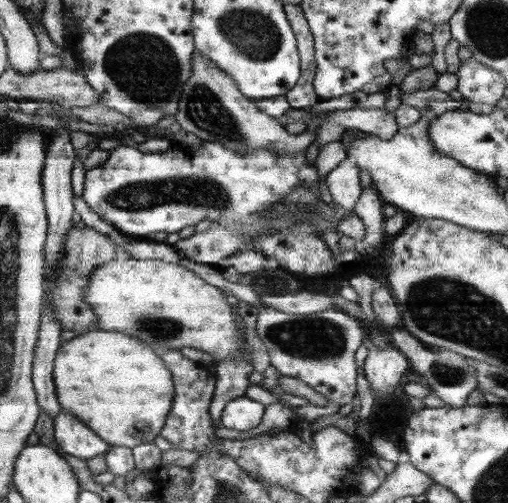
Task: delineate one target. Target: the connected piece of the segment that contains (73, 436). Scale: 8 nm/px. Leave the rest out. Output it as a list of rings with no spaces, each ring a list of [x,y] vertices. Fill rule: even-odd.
[[[60,413],[54,419],[55,439],[58,446],[66,454],[78,459],[92,460],[98,455],[108,453],[111,445],[92,433],[86,425],[82,425],[70,413]]]

